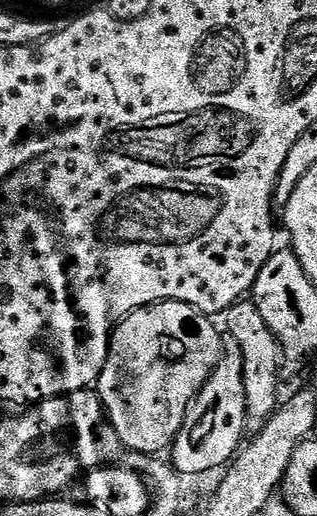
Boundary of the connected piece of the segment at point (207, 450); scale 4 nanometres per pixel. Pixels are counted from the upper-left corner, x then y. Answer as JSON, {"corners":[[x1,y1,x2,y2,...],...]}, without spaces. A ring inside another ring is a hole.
{"corners":[[227,339,224,351,214,373,198,391,198,397,190,403,180,434,172,445,172,464,183,477,202,476,213,468,225,469,236,453,243,447,246,431,246,403,244,402,244,382,242,381,242,359,240,346]]}

